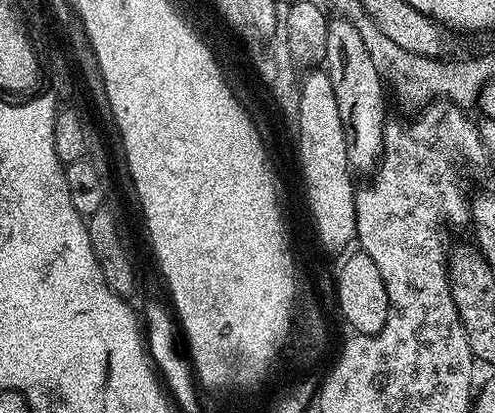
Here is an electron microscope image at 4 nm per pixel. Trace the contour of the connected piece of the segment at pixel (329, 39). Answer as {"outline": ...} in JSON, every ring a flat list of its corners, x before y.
{"outline":[[340,17,328,18,322,66,337,96,337,109,341,112,341,125,345,129,347,160,356,172,370,172,383,154,383,126,389,122,389,95,353,21]]}

